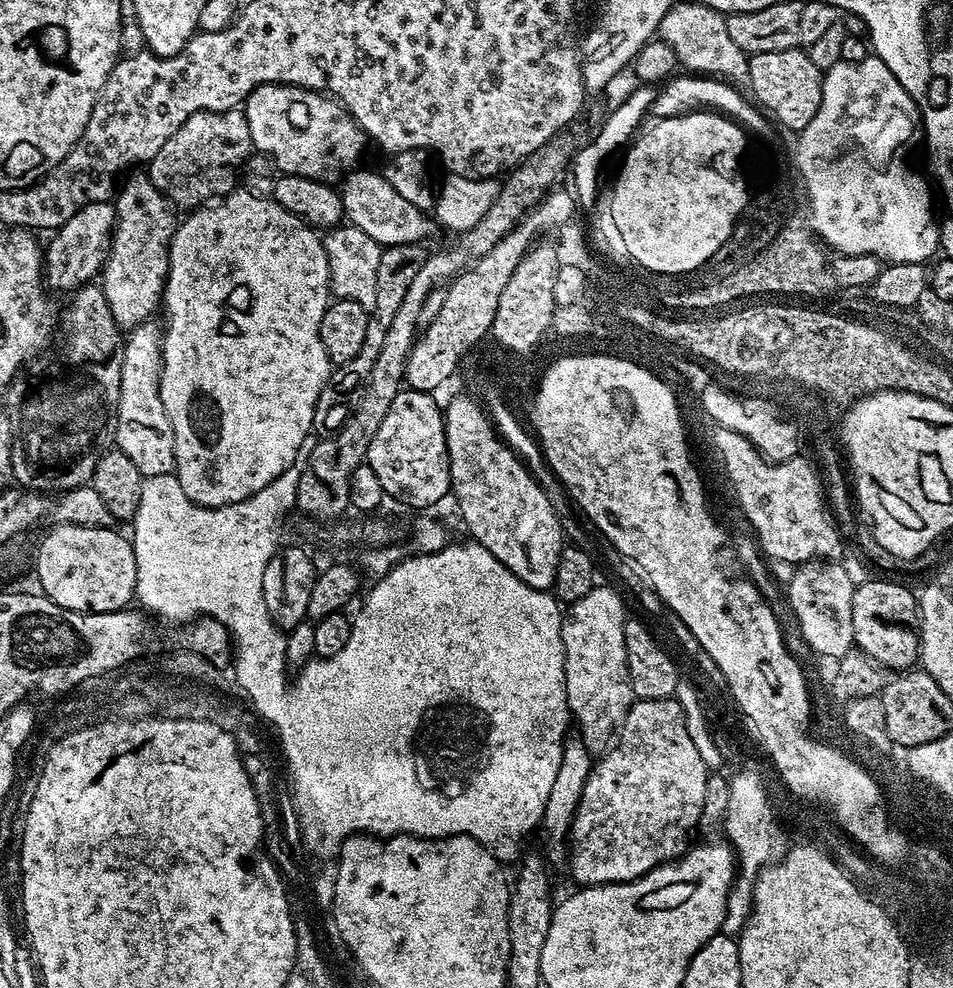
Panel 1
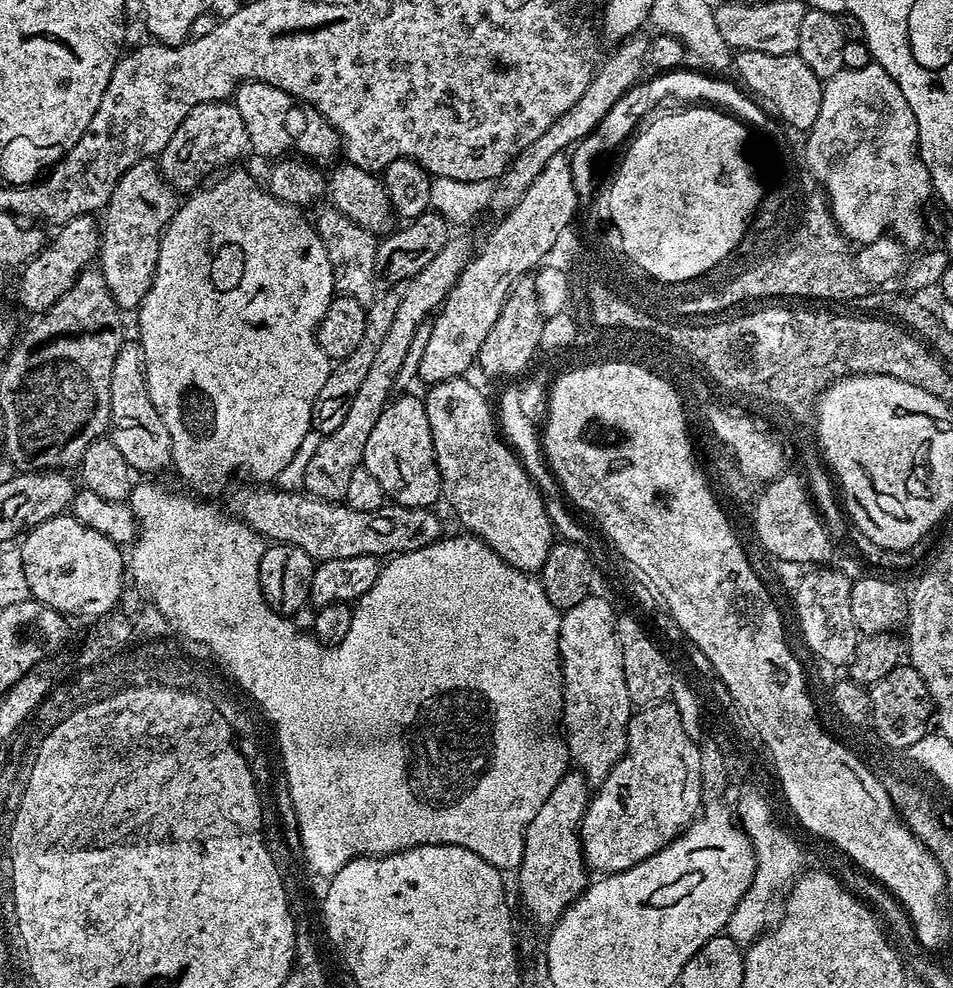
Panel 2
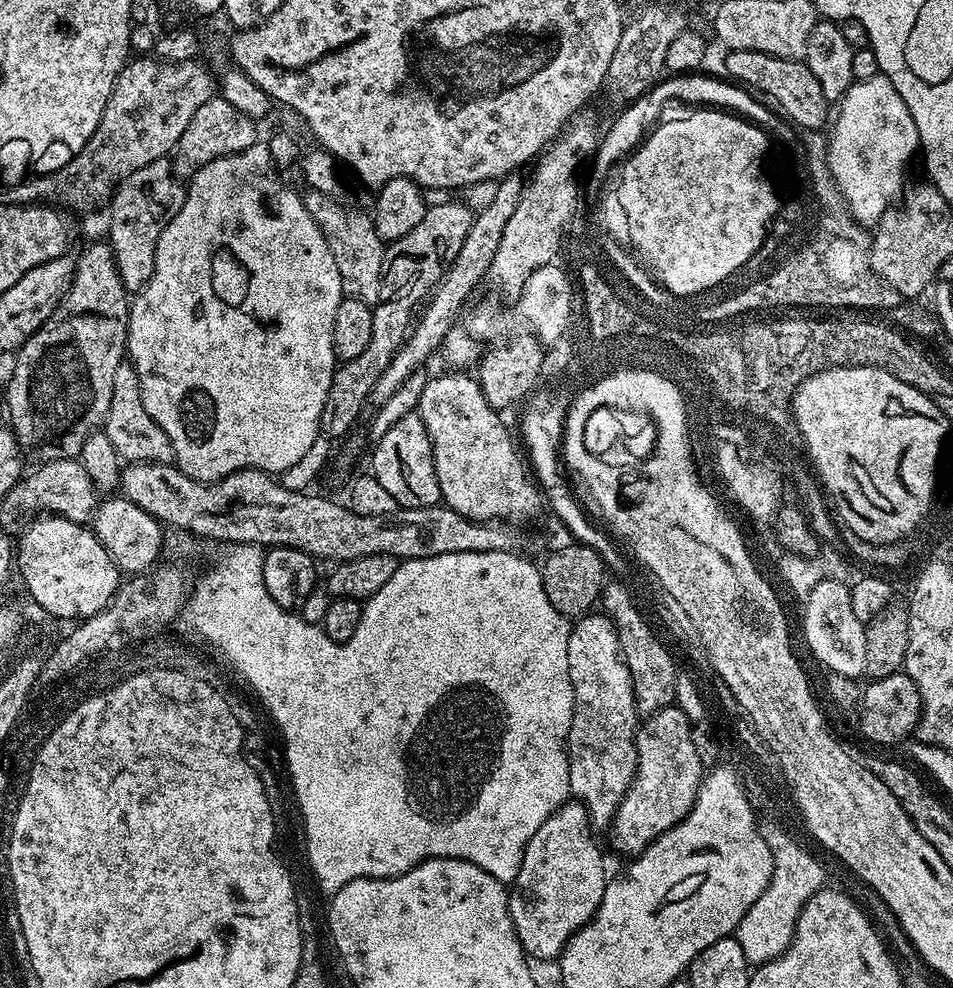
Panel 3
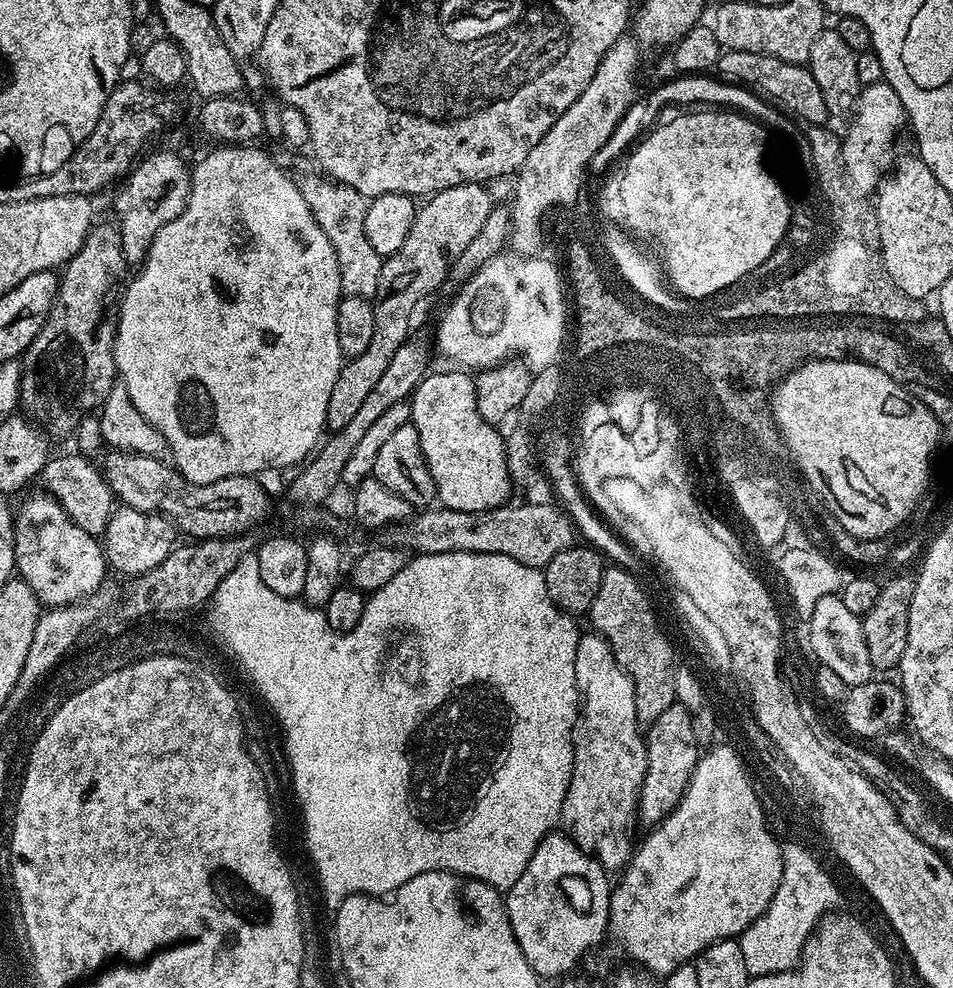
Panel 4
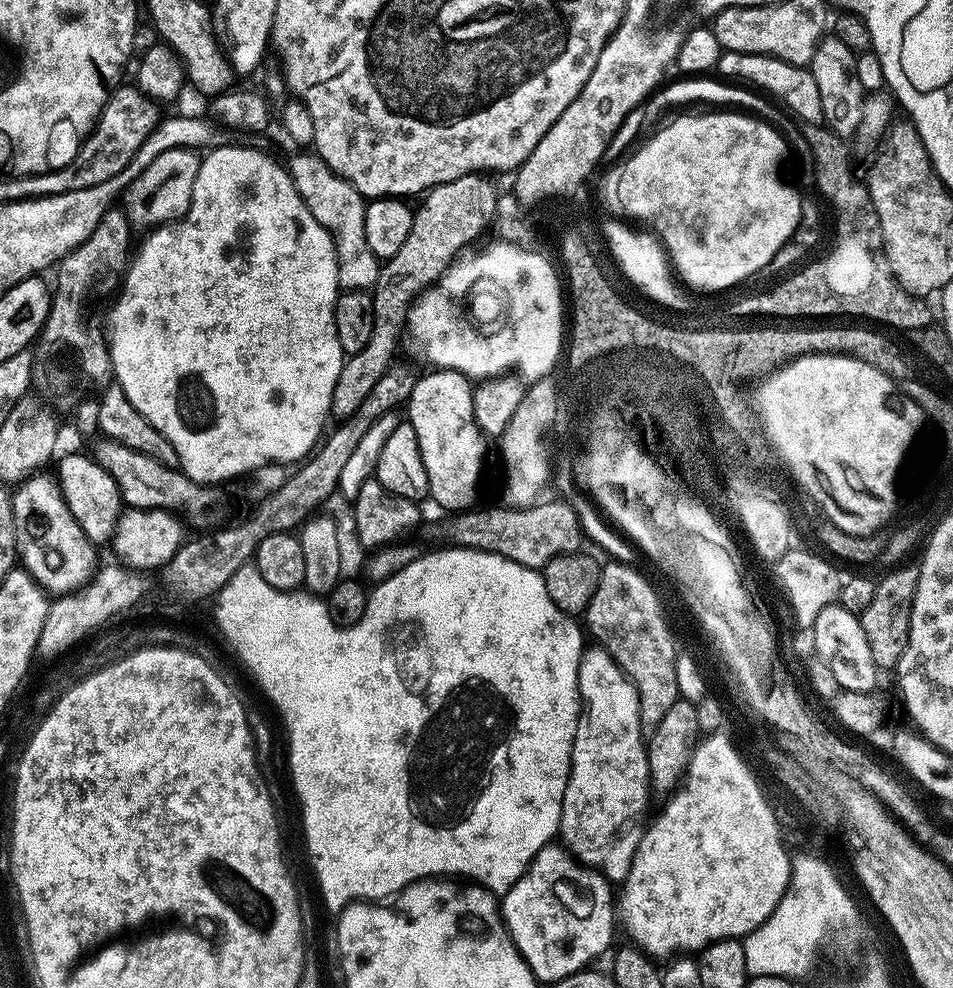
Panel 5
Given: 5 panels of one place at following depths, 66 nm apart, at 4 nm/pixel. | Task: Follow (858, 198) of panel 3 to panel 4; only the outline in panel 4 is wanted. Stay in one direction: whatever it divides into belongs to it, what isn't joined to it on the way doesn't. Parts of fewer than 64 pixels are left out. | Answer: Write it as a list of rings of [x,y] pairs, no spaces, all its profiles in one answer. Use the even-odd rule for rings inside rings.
[[[887,82],[866,84],[861,87],[860,97],[856,99],[855,109],[847,125],[848,133],[843,133],[841,146],[845,174],[851,181],[852,187],[864,194],[871,193],[875,189],[893,163],[892,147],[896,144],[896,135],[899,134],[900,127],[905,127],[905,124],[906,113],[902,102]]]

